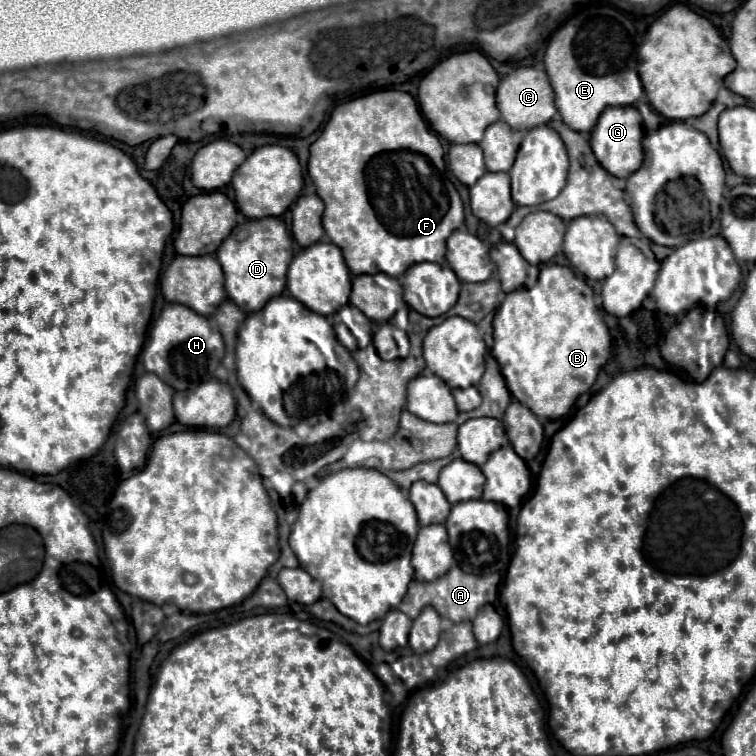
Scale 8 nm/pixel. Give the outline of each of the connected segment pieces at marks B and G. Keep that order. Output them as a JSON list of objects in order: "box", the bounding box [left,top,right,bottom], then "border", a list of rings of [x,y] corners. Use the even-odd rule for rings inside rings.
[{"box":[491,265,611,419],"border":[[[545,265],[533,289],[517,289],[506,295],[493,319],[493,339],[495,343],[491,351],[501,365],[511,395],[543,419],[559,419],[570,414],[577,397],[589,391],[611,353],[609,329],[600,310],[595,307],[593,289],[569,267],[561,265]]]},{"box":[591,107,643,177],"border":[[[613,107],[601,113],[593,133],[591,133],[591,149],[597,161],[615,177],[629,177],[643,165],[643,125],[641,113],[635,107]]]}]

